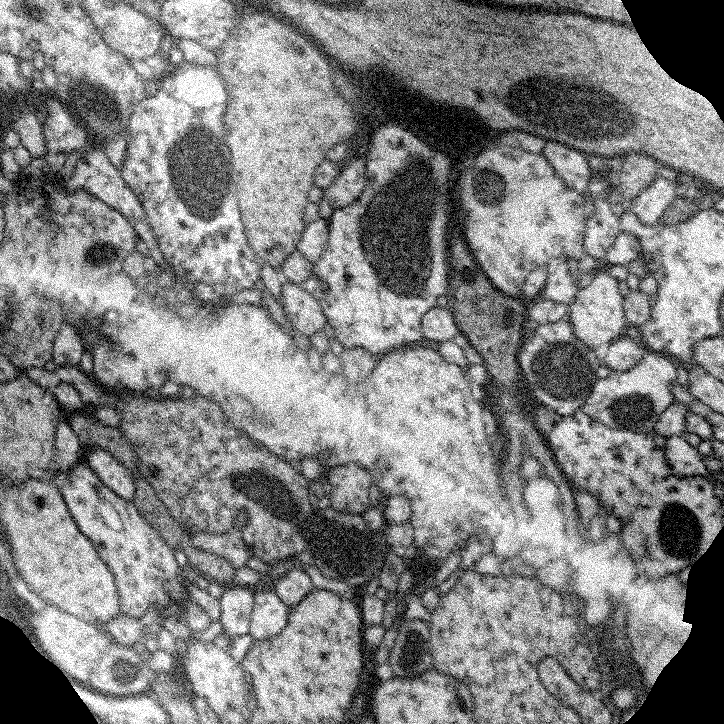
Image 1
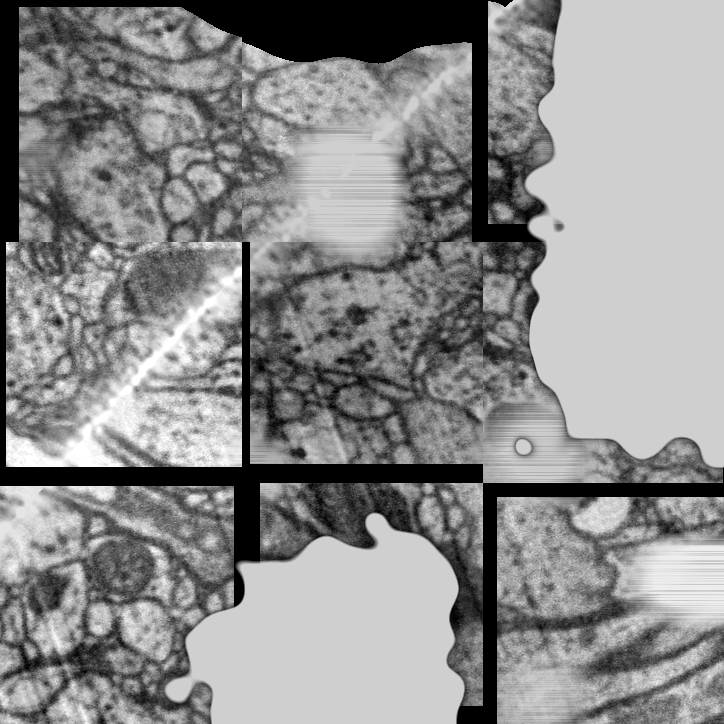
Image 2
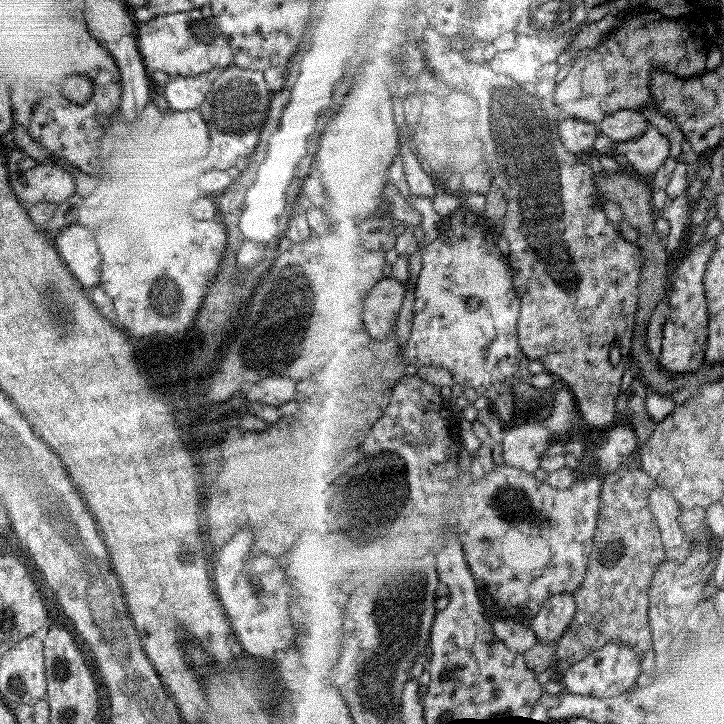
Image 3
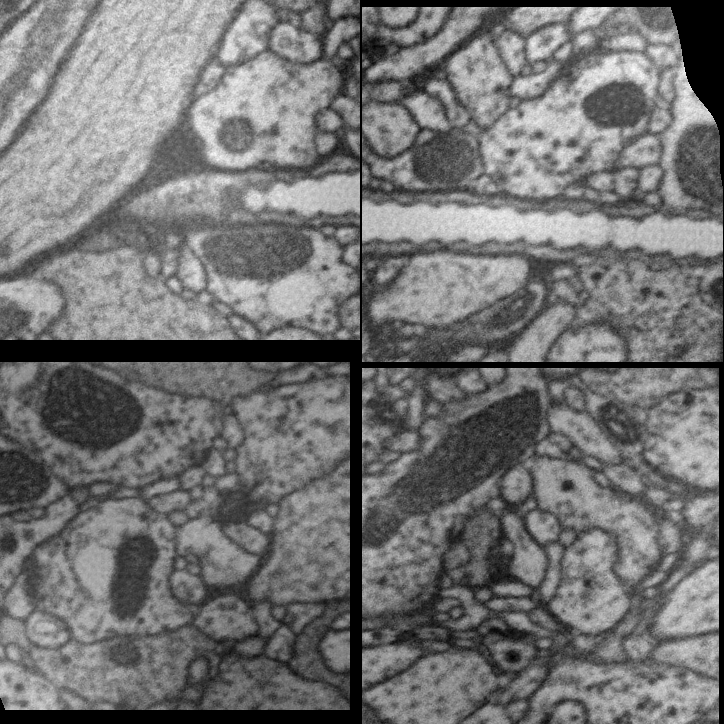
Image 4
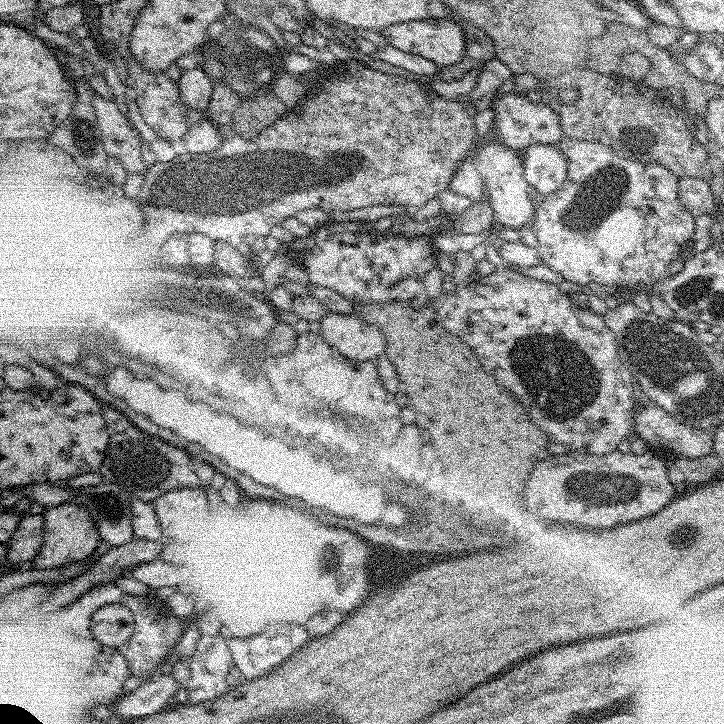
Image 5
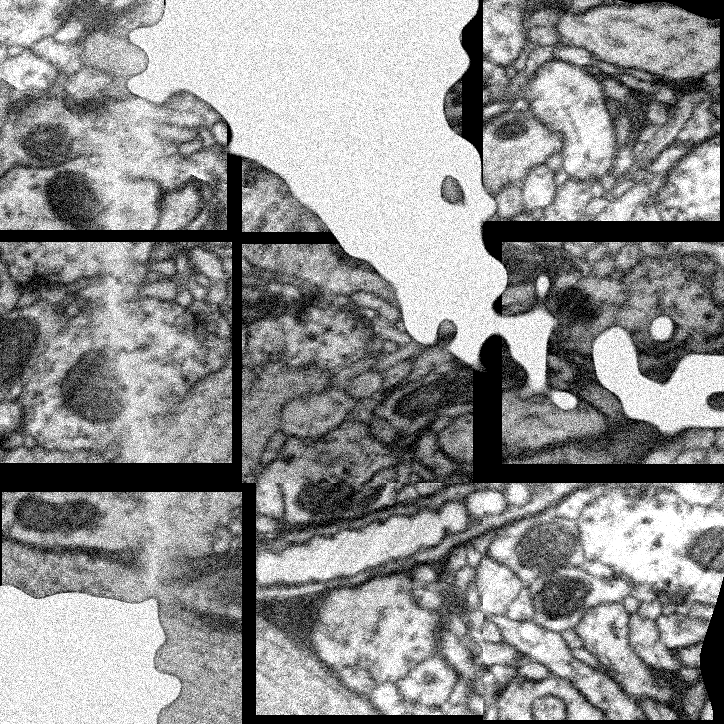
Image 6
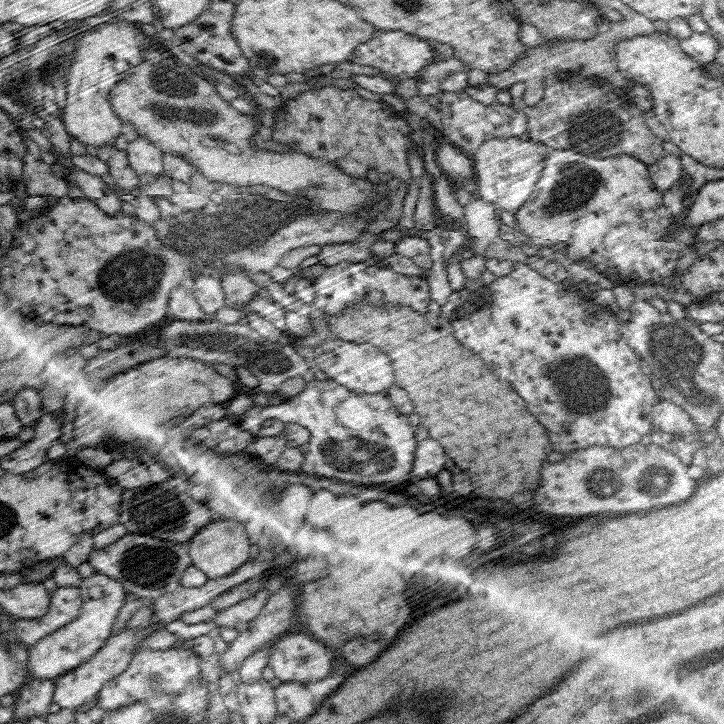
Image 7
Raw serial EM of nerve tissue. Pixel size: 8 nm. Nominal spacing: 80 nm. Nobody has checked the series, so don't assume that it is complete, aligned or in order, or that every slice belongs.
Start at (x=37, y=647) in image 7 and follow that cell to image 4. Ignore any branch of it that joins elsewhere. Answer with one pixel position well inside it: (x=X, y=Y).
(x=477, y=77)

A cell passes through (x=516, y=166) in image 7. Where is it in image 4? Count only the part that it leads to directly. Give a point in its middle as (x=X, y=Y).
(x=190, y=589)

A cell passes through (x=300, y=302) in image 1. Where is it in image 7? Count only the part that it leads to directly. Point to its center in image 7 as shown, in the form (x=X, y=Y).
(x=363, y=368)

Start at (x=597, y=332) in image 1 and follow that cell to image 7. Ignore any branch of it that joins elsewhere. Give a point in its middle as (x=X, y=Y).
(x=222, y=548)

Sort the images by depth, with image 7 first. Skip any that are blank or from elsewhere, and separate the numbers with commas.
7, 6, 5, 4, 3, 2, 1

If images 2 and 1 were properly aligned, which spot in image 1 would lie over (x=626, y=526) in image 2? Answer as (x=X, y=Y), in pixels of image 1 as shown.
(x=193, y=64)

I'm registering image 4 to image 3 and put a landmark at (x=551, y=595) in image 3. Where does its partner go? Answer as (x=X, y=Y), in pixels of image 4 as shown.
(x=66, y=615)

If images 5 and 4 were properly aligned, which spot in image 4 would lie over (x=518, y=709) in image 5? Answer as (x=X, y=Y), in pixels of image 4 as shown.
(x=1, y=90)

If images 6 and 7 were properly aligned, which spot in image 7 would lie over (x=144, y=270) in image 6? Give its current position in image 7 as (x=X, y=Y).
(x=531, y=247)

